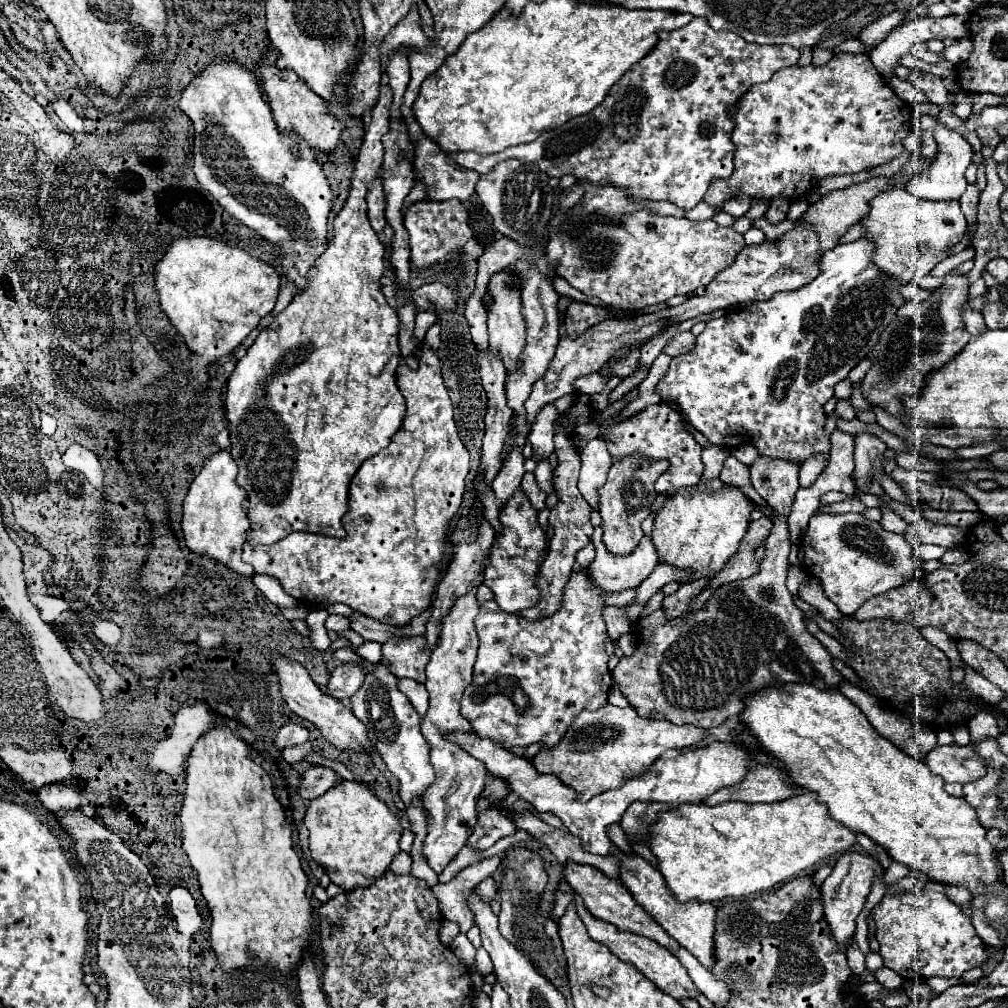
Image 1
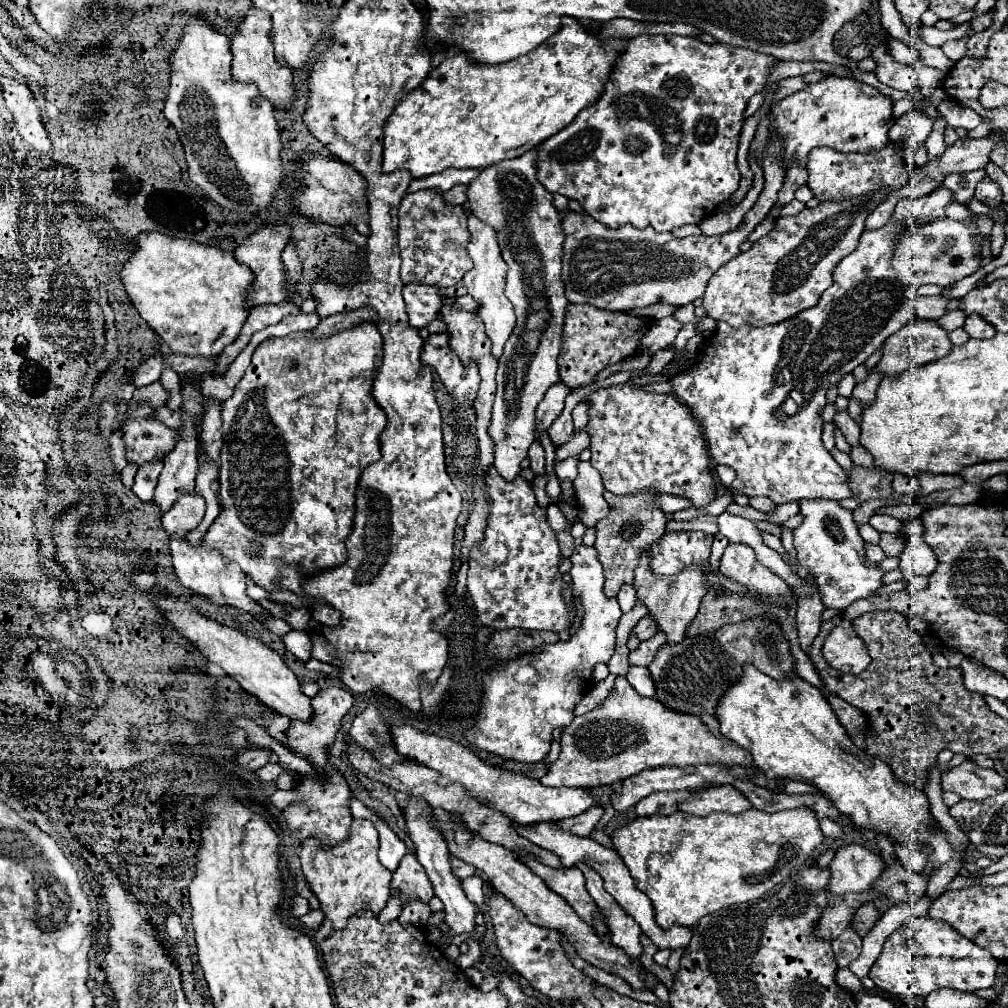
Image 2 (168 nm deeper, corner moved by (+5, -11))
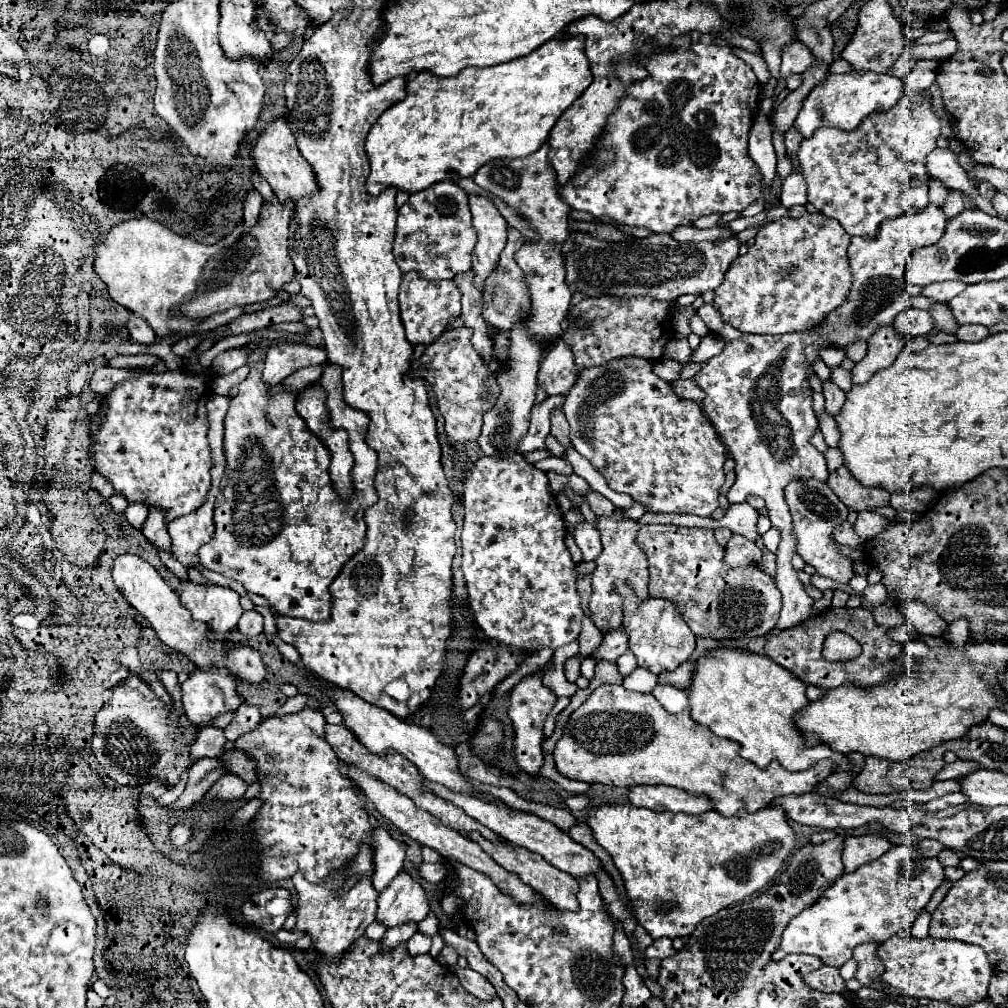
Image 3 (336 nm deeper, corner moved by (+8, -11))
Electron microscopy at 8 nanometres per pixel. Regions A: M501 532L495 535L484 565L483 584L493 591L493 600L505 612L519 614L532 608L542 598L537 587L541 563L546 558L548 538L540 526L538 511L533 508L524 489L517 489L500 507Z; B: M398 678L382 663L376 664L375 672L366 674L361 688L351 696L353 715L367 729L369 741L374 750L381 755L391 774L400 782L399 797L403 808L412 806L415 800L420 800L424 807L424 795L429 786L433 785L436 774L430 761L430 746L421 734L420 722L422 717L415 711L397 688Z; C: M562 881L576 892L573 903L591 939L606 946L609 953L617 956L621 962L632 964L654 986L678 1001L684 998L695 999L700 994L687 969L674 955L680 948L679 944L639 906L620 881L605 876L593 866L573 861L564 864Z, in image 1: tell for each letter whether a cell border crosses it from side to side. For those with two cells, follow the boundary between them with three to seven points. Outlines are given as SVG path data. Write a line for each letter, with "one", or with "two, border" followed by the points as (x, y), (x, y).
A: one
B: one
C: two, border (576, 892), (592, 915), (614, 924), (621, 931), (632, 931), (654, 939), (673, 953)

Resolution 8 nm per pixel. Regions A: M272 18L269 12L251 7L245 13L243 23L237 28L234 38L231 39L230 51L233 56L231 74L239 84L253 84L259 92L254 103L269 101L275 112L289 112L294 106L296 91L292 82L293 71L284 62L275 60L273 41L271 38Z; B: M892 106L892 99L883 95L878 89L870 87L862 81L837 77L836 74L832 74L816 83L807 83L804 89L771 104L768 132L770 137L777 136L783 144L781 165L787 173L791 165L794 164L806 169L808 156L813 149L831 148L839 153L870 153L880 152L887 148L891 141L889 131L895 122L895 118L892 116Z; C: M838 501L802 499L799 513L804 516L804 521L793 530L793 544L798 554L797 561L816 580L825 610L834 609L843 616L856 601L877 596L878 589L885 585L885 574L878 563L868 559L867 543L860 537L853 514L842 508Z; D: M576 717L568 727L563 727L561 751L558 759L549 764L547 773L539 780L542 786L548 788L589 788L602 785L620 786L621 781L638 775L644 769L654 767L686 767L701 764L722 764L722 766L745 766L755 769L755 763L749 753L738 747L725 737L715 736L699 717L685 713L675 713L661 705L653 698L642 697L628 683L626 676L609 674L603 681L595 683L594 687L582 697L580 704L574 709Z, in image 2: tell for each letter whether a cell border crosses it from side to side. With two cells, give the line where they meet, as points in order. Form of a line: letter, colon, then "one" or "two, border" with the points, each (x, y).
A: one
B: one
C: one
D: two, border (617, 676), (602, 703), (576, 717)

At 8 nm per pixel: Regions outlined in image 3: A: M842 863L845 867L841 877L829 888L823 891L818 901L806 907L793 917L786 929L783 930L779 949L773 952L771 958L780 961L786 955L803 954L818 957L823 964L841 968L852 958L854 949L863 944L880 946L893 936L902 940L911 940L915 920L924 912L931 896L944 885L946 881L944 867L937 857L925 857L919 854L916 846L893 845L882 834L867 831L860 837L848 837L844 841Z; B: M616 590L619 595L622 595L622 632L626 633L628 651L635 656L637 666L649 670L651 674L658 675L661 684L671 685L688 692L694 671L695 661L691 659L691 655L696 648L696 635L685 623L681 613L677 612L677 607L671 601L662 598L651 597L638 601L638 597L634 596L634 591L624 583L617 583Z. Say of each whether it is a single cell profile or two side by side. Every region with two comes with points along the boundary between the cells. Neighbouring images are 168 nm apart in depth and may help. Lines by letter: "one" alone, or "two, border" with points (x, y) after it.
A: two, border (892, 846), (872, 861), (860, 864), (851, 872), (843, 872)
B: two, border (690, 658), (672, 671), (663, 671), (658, 675)

